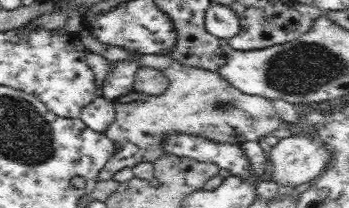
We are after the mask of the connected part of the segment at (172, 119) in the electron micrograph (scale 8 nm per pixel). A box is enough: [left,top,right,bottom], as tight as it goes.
[100,54,282,180]

